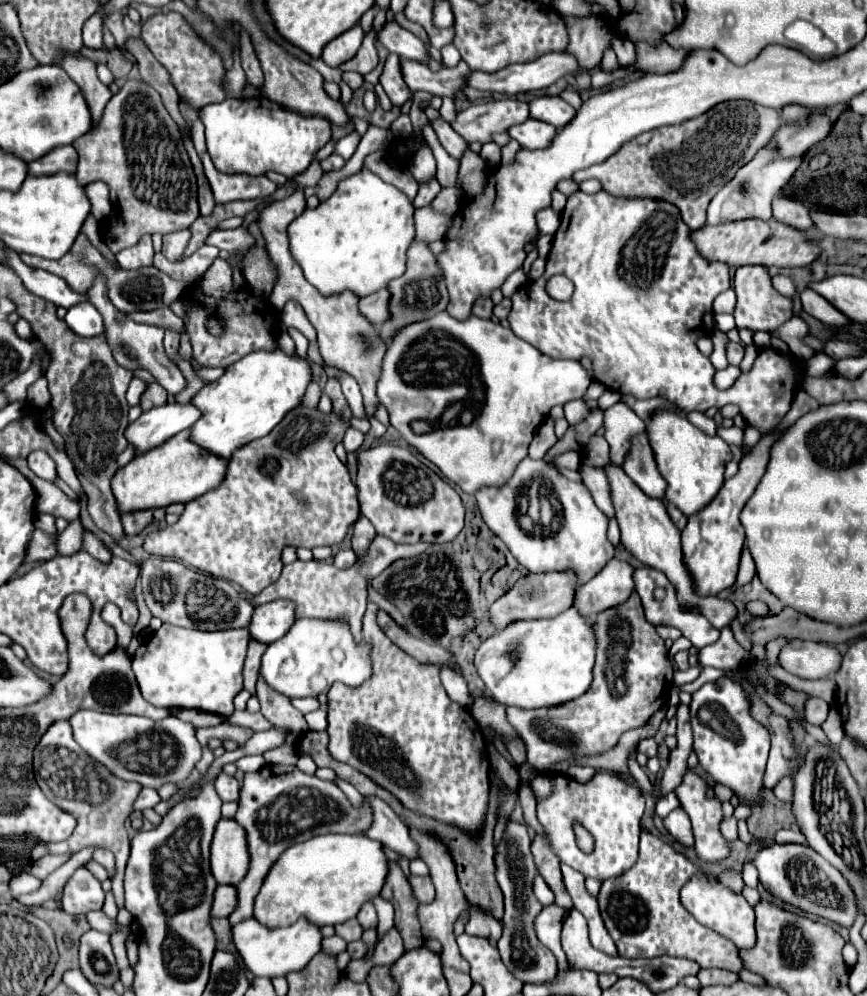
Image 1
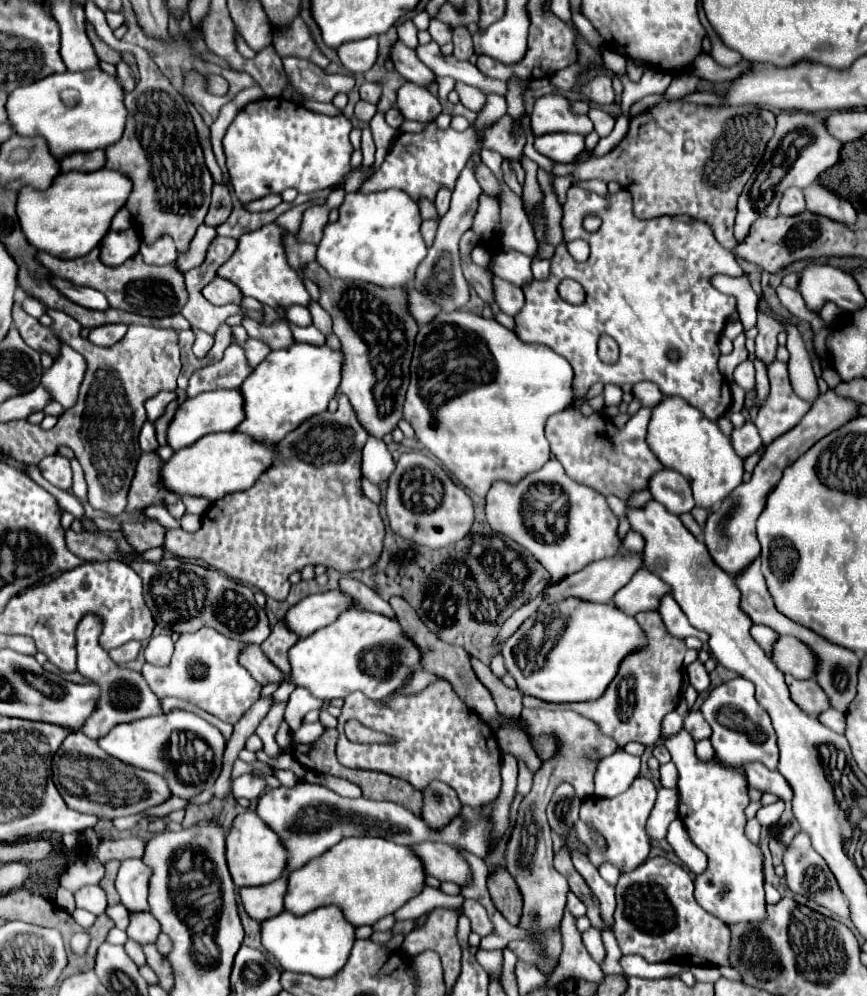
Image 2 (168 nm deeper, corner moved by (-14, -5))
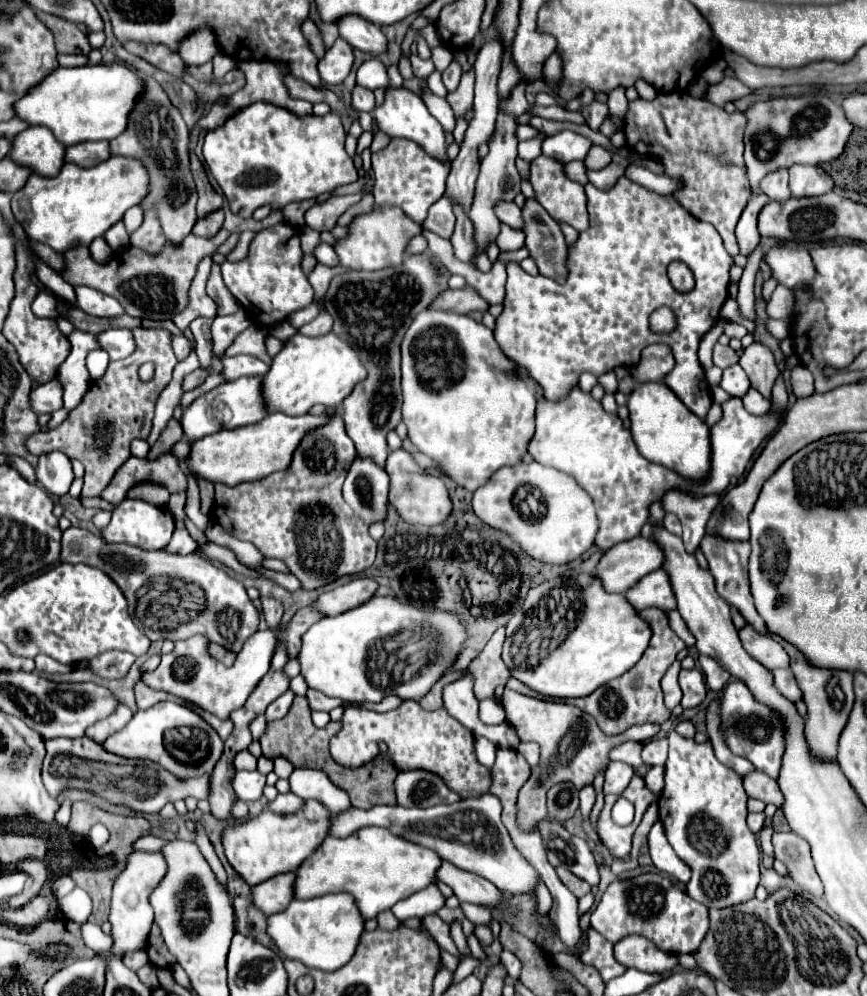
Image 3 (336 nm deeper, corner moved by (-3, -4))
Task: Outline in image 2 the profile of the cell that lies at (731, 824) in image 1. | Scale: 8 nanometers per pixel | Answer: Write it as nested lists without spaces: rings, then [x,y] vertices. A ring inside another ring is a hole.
[[[752,818],[752,820],[748,820],[746,822],[746,838],[750,840],[750,842],[754,842],[754,844],[758,844],[758,838],[760,838],[760,822],[756,820],[756,818]]]

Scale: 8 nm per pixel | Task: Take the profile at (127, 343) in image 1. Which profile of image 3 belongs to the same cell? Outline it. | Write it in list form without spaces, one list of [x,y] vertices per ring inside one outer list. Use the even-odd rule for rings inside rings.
[[[197,369],[195,373],[189,373],[189,375],[185,377],[185,381],[183,381],[183,389],[185,389],[185,391],[191,391],[191,389],[199,387],[199,385],[205,381],[207,375],[209,375],[209,373],[203,371],[203,369]]]

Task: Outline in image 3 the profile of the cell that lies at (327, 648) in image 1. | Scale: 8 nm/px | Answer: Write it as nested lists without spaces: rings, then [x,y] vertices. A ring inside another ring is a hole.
[[[377,595],[377,597],[371,597],[367,603],[363,603],[361,607],[339,613],[335,617],[323,617],[303,635],[303,647],[299,653],[301,675],[305,677],[311,689],[317,689],[329,697],[341,697],[347,701],[381,703],[387,695],[397,695],[403,701],[409,701],[409,699],[419,701],[449,671],[449,665],[455,663],[453,657],[461,653],[465,639],[467,639],[467,629],[463,621],[457,619],[455,613],[425,611],[397,597]],[[421,621],[431,621],[437,633],[441,633],[441,639],[445,639],[445,645],[449,645],[449,653],[445,653],[445,661],[441,661],[441,669],[437,669],[437,673],[429,673],[425,681],[413,681],[413,685],[389,685],[389,689],[377,689],[377,685],[369,681],[369,667],[365,663],[369,661],[369,649],[375,645],[375,641],[393,637],[393,633],[401,633],[401,629],[413,629],[413,625],[421,625]]]

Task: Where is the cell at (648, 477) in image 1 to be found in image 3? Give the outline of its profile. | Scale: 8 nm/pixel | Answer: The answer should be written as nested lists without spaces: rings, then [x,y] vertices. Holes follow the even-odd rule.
[[[671,491],[665,493],[663,505],[667,513],[677,513],[677,517],[683,521],[683,545],[685,551],[695,555],[703,535],[705,535],[705,525],[715,511],[719,503],[719,495],[707,495],[701,499],[695,499],[687,493],[681,491]]]

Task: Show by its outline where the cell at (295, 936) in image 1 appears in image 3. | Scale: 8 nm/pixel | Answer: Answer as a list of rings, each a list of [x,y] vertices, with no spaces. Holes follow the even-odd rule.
[[[335,893],[307,901],[293,899],[285,911],[271,915],[267,921],[267,933],[287,959],[303,961],[311,969],[321,971],[335,971],[349,963],[349,959],[355,955],[363,929],[365,917],[349,893]]]

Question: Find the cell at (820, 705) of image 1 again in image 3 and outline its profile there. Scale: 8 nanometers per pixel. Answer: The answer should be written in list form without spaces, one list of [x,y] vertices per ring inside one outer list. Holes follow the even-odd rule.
[[[775,669],[775,671],[771,671],[771,675],[773,675],[773,685],[785,699],[789,699],[791,703],[801,699],[801,689],[799,689],[791,669]]]

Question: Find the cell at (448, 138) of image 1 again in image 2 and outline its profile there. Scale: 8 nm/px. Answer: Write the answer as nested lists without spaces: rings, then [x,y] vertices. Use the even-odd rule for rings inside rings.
[[[476,162],[476,164],[474,164],[474,174],[476,174],[476,180],[480,182],[480,186],[482,186],[484,192],[494,194],[494,196],[500,194],[498,180],[496,180],[496,176],[490,172],[490,168],[488,168],[484,162]]]

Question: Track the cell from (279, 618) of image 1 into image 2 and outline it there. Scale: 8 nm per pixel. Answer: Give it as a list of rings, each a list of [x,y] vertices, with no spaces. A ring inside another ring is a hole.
[[[328,590],[306,596],[298,604],[290,606],[290,610],[284,616],[284,624],[298,638],[306,638],[308,634],[336,620],[336,616],[348,608],[348,602],[350,596],[340,590]]]

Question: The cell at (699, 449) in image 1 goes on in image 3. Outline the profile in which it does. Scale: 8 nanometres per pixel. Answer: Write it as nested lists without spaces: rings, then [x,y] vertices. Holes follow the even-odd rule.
[[[637,383],[627,399],[631,435],[643,457],[677,471],[689,481],[701,481],[709,471],[709,427],[693,415],[665,383]]]

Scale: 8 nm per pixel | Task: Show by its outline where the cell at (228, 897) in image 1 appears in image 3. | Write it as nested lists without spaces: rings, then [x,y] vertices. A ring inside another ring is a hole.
[[[295,873],[275,875],[275,877],[259,883],[251,891],[253,891],[255,905],[265,915],[281,913],[291,903],[291,899],[295,897]]]

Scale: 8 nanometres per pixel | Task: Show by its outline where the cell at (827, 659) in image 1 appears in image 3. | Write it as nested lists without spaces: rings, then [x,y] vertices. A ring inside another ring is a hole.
[[[751,625],[739,629],[739,639],[747,649],[747,653],[753,655],[753,659],[757,659],[765,669],[773,671],[773,669],[789,667],[789,655],[785,653],[783,645],[767,635],[761,635]]]

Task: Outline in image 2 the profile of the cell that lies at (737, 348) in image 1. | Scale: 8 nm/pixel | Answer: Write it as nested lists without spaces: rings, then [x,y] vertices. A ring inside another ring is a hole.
[[[744,360],[736,372],[734,372],[734,382],[740,384],[744,390],[750,390],[754,386],[754,364],[752,360]]]

